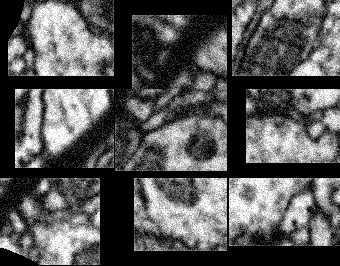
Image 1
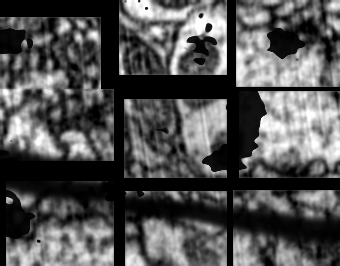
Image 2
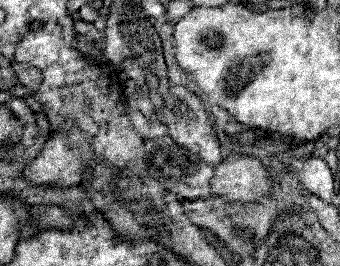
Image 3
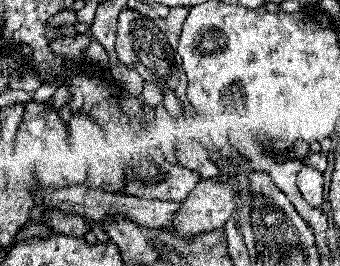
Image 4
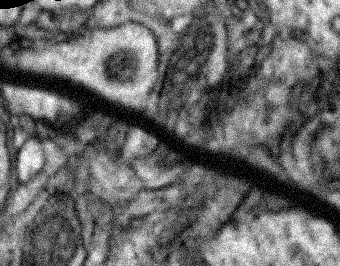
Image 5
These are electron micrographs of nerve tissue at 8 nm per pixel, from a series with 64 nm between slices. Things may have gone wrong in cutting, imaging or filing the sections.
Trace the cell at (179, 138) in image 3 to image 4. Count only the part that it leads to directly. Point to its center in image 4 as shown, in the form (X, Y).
(191, 156)

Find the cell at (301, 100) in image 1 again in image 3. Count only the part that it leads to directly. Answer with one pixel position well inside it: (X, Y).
(317, 178)

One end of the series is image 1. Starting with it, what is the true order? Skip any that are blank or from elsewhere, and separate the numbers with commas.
1, 2, 4, 5, 3

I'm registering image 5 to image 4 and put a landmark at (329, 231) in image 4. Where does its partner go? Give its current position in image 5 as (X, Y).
(11, 211)

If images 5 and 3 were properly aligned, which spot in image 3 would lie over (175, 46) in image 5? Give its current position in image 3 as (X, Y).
(156, 30)

